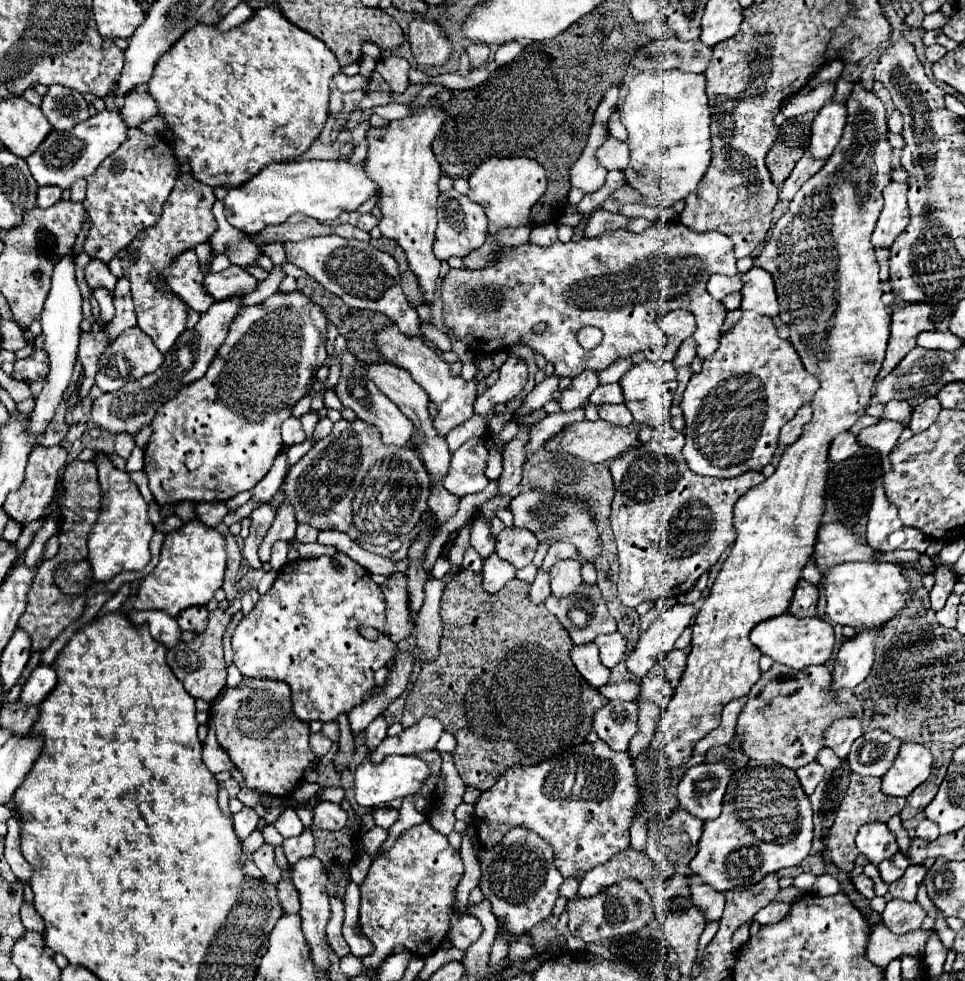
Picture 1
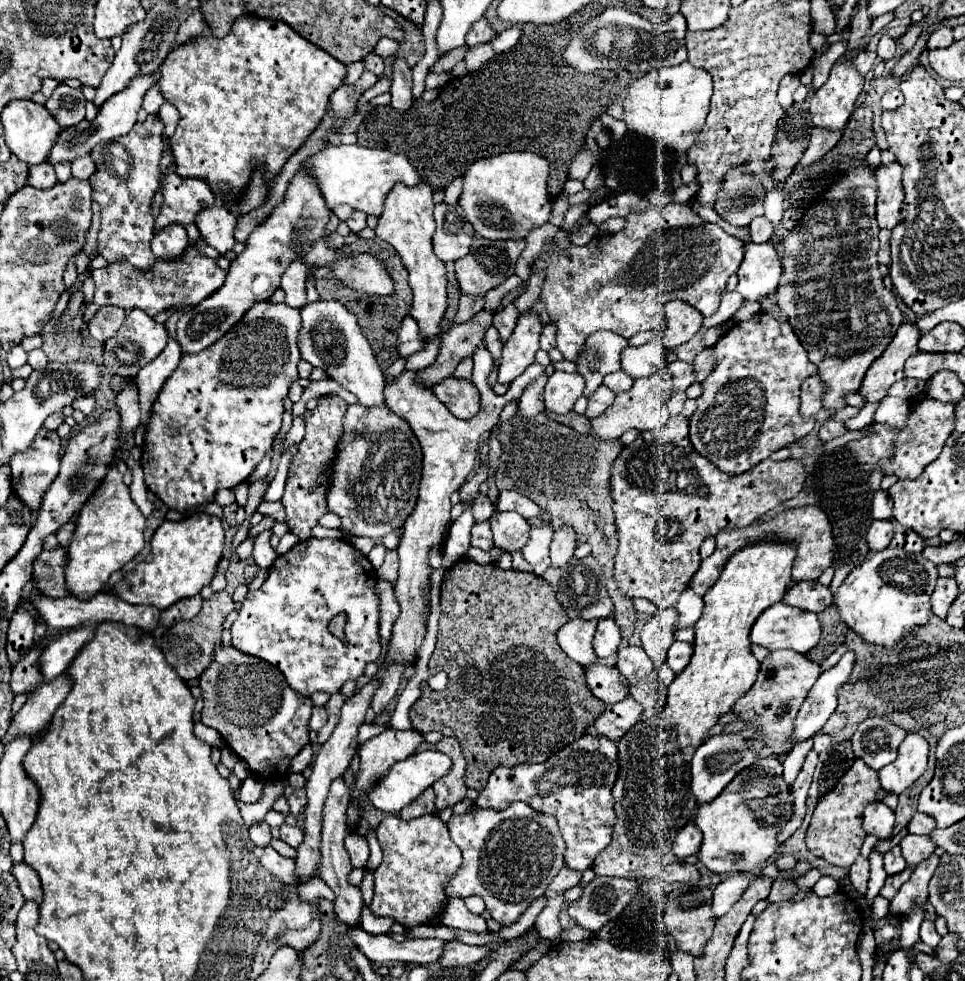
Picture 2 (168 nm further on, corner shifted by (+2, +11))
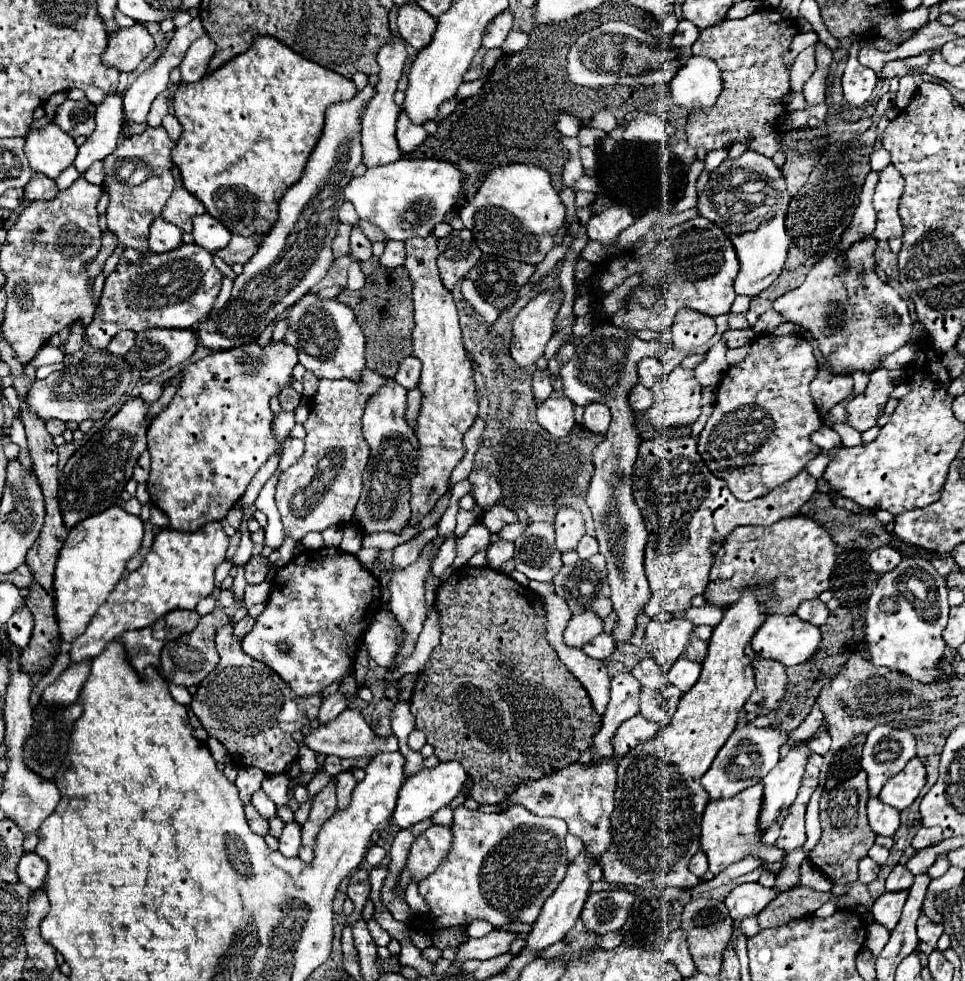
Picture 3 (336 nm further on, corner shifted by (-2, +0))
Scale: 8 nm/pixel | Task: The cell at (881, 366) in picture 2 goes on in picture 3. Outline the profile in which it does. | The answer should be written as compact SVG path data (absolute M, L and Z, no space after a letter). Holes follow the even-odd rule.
M877 369L871 373L871 381L863 393L859 393L855 399L847 405L847 423L857 431L867 431L875 427L877 417L885 409L885 403L889 399L889 393L895 389L895 385L887 377L887 369Z

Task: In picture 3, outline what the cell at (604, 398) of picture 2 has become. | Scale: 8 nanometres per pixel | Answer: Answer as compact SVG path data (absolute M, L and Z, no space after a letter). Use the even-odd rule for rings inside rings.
M589 403L585 405L585 423L583 427L589 429L591 433L605 433L611 423L611 411L607 405L601 403Z

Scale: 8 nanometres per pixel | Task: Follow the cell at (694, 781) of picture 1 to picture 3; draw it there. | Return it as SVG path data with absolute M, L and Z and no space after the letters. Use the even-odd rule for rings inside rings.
M747 723L745 727L735 729L717 753L709 771L703 775L703 787L707 789L711 799L727 799L759 783L775 767L775 763L779 763L779 749L785 745L785 741L787 733L775 727L757 727L753 723Z

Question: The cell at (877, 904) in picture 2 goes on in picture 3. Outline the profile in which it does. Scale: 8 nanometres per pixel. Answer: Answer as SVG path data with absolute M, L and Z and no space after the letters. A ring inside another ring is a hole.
M873 923L873 925L869 925L869 929L867 929L867 949L871 951L871 955L875 957L875 955L879 955L879 951L883 951L883 947L887 945L887 939L889 939L889 931L883 927L883 925L879 925L879 923Z

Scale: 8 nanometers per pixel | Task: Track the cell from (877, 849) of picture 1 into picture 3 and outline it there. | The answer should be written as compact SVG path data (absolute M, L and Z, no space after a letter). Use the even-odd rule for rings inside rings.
M869 799L867 803L867 817L869 825L877 835L893 837L899 827L899 811L891 805L885 805L881 799Z

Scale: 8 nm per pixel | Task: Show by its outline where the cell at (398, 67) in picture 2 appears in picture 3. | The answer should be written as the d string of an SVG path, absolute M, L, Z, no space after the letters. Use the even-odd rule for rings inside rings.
M405 113L399 115L397 141L399 141L403 155L411 155L417 149L417 145L421 145L425 141L425 137L427 137L427 133L421 125L413 125Z

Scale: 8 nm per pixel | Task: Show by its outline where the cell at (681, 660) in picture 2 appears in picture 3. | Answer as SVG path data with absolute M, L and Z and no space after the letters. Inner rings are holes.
M681 657L669 671L669 681L681 689L681 693L687 693L699 679L701 673L701 665L695 661L689 661L685 657Z

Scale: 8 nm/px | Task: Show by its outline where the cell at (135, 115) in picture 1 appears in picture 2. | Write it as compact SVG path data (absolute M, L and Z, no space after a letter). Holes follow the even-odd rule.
M151 86L151 88L147 90L145 98L143 98L143 110L145 110L147 114L157 114L163 102L165 102L165 98L161 96L159 88L157 88L157 86Z

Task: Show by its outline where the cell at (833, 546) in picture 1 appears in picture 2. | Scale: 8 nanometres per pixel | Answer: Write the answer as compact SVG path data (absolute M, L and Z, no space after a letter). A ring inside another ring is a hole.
M807 506L807 508L799 508L799 510L787 510L787 512L779 514L779 516L775 516L773 520L757 524L757 526L747 526L747 528L741 528L741 530L723 530L723 532L719 532L717 534L717 548L715 548L715 552L709 558L705 558L701 562L699 572L695 572L695 576L693 576L691 588L699 596L703 596L711 588L711 584L719 578L719 572L721 572L727 556L731 556L735 550L743 548L751 540L763 540L763 538L785 538L785 540L795 540L799 544L797 556L795 556L795 562L793 562L793 580L795 582L817 580L821 576L821 572L827 566L833 564L833 558L835 558L833 530L831 530L827 514L821 508L817 508L817 506Z

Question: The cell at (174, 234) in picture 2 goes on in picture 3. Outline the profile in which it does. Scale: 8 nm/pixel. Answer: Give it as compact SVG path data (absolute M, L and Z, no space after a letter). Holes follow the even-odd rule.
M157 217L155 223L151 223L151 233L149 233L149 249L155 253L165 253L171 251L179 245L183 245L181 241L181 233L179 227L175 227L173 223L167 223L165 219Z

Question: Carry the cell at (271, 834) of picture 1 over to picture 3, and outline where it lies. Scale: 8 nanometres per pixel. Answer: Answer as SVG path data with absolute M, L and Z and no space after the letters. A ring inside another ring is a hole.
M285 773L267 775L261 783L261 789L271 795L277 805L287 805L287 791L289 791L289 777Z

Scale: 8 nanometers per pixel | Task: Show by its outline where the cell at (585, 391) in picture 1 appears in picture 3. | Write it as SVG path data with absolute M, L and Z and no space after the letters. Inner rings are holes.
M549 397L537 407L537 423L555 437L565 437L575 425L573 403L567 397Z

